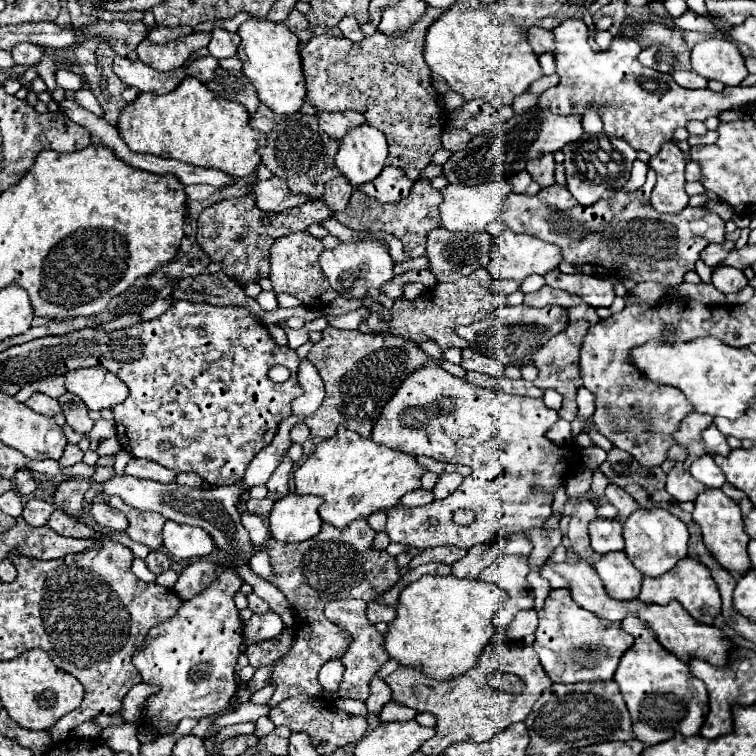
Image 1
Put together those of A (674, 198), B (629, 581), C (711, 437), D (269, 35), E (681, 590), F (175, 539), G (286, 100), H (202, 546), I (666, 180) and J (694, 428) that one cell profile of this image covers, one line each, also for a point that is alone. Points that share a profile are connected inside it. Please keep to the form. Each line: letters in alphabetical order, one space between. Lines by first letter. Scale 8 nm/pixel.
A I
B
C
D G
E
F H
J

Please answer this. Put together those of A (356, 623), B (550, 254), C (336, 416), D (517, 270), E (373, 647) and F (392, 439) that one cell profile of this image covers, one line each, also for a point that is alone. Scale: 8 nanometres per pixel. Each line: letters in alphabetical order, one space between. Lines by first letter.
A E
B D
C
F

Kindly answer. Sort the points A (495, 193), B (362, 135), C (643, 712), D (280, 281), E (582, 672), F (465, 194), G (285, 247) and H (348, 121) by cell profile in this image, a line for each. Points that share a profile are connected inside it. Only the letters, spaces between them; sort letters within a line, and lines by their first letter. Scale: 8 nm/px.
A F
B
C
D G
E
H

